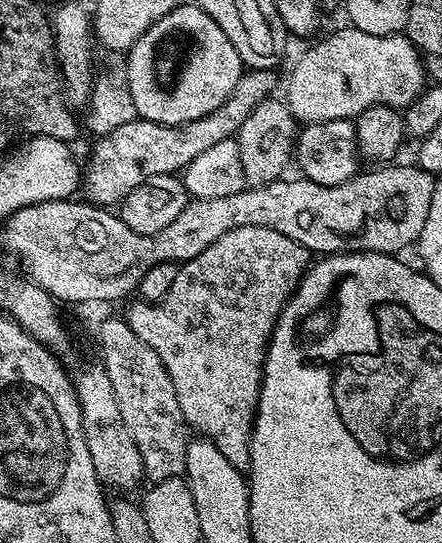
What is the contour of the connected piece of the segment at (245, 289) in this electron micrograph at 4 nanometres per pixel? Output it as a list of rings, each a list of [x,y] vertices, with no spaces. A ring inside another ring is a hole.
[[[239,226],[239,230],[227,230],[203,254],[195,258],[184,261],[178,267],[177,277],[171,288],[157,303],[138,302],[133,304],[126,312],[123,312],[123,319],[131,326],[136,337],[145,342],[158,355],[159,362],[163,364],[169,378],[171,386],[175,388],[175,398],[179,398],[179,410],[183,410],[183,418],[190,429],[193,428],[198,437],[215,442],[223,458],[231,462],[231,466],[245,470],[249,466],[249,443],[253,433],[253,419],[257,416],[257,403],[261,393],[261,379],[263,378],[263,366],[265,365],[265,350],[269,346],[269,339],[273,336],[273,328],[277,324],[279,314],[285,309],[285,302],[297,290],[297,285],[301,283],[302,276],[305,275],[311,264],[311,253],[299,242],[287,238],[287,234],[279,234],[279,230],[267,230],[267,226]]]

